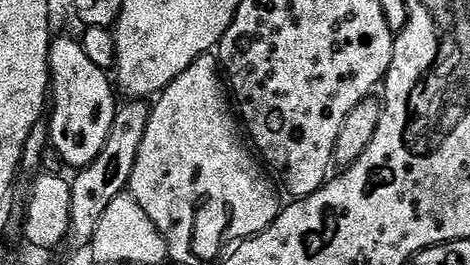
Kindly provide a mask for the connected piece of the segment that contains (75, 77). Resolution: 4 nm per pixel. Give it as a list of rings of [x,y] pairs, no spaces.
[[[62,36],[50,41],[50,83],[52,85],[52,111],[48,116],[50,126],[50,143],[60,154],[63,165],[67,169],[81,170],[87,168],[104,150],[104,142],[108,142],[108,134],[112,130],[112,122],[116,111],[114,96],[116,88],[108,77],[107,69],[101,68],[88,58],[84,48],[77,39]]]

